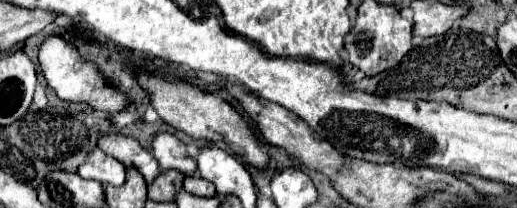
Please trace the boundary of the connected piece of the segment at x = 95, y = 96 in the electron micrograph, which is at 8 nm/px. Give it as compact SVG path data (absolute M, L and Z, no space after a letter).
M52 35L42 43L40 53L38 53L38 61L40 61L40 67L44 71L48 85L64 101L88 103L90 107L94 107L98 111L108 111L108 113L118 113L128 105L126 97L118 89L106 85L106 79L100 75L98 67L90 61L84 61L78 55L78 51L66 39L62 39L60 35Z

